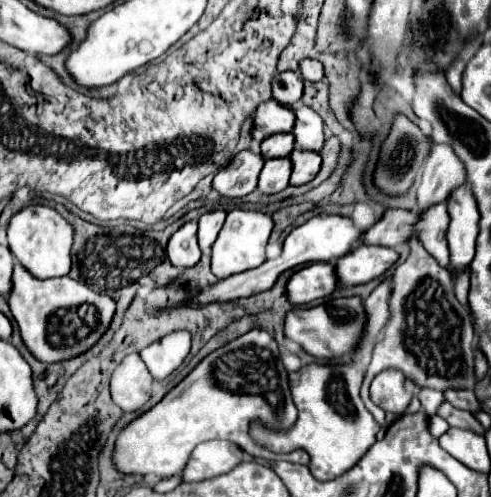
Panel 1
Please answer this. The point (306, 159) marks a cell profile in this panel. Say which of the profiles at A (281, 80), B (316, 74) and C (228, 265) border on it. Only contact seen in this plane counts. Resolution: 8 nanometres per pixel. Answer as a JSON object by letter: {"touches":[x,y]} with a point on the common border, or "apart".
{"A":"apart","B":"apart","C":"apart"}

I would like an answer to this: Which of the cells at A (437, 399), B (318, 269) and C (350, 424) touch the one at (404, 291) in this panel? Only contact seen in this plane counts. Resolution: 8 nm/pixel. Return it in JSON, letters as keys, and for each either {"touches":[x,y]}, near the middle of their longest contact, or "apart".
{"A":{"touches":[431,388]},"B":"apart","C":{"touches":[367,405]}}

